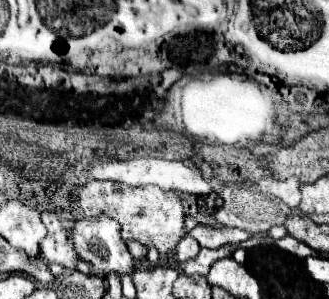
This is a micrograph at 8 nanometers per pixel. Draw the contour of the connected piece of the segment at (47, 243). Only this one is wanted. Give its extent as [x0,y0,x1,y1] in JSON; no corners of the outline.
[41,210,91,274]

